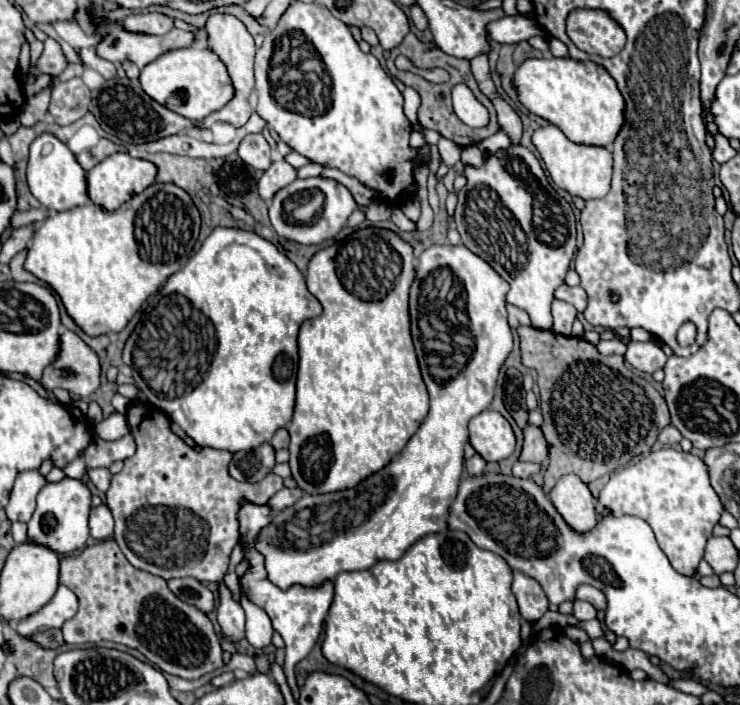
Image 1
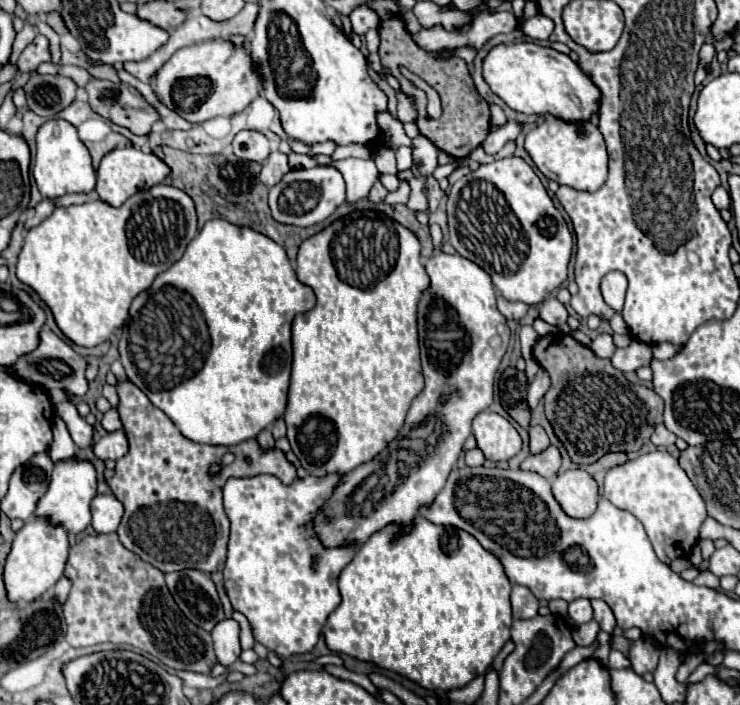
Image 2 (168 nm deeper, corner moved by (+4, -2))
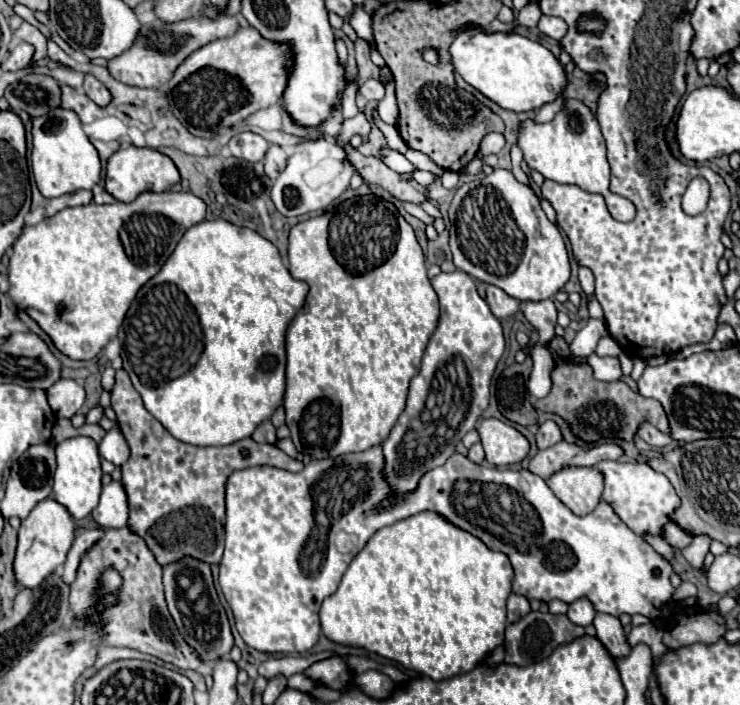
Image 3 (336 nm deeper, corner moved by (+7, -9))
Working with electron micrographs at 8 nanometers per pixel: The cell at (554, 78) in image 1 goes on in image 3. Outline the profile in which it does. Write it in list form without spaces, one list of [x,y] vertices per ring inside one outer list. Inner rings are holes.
[[[468,30],[456,36],[450,46],[452,62],[458,74],[496,102],[504,110],[528,112],[538,110],[558,98],[558,92],[568,88],[568,78],[556,56],[542,44],[522,38],[518,34],[484,34],[482,30]]]

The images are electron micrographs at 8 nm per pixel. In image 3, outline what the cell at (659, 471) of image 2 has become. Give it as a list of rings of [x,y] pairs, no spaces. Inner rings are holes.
[[[606,460],[600,462],[596,468],[604,476],[602,500],[606,500],[612,506],[616,516],[638,536],[662,536],[664,526],[672,520],[674,510],[680,506],[680,498],[672,488],[670,480],[662,472],[656,472],[648,462],[636,464]]]

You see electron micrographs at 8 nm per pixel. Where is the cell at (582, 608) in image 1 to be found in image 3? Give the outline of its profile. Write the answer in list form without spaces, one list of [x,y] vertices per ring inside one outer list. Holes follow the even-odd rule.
[[[576,600],[576,602],[572,602],[568,606],[566,616],[576,626],[590,626],[592,620],[594,620],[594,616],[596,616],[596,610],[592,608],[592,604],[588,600]]]

